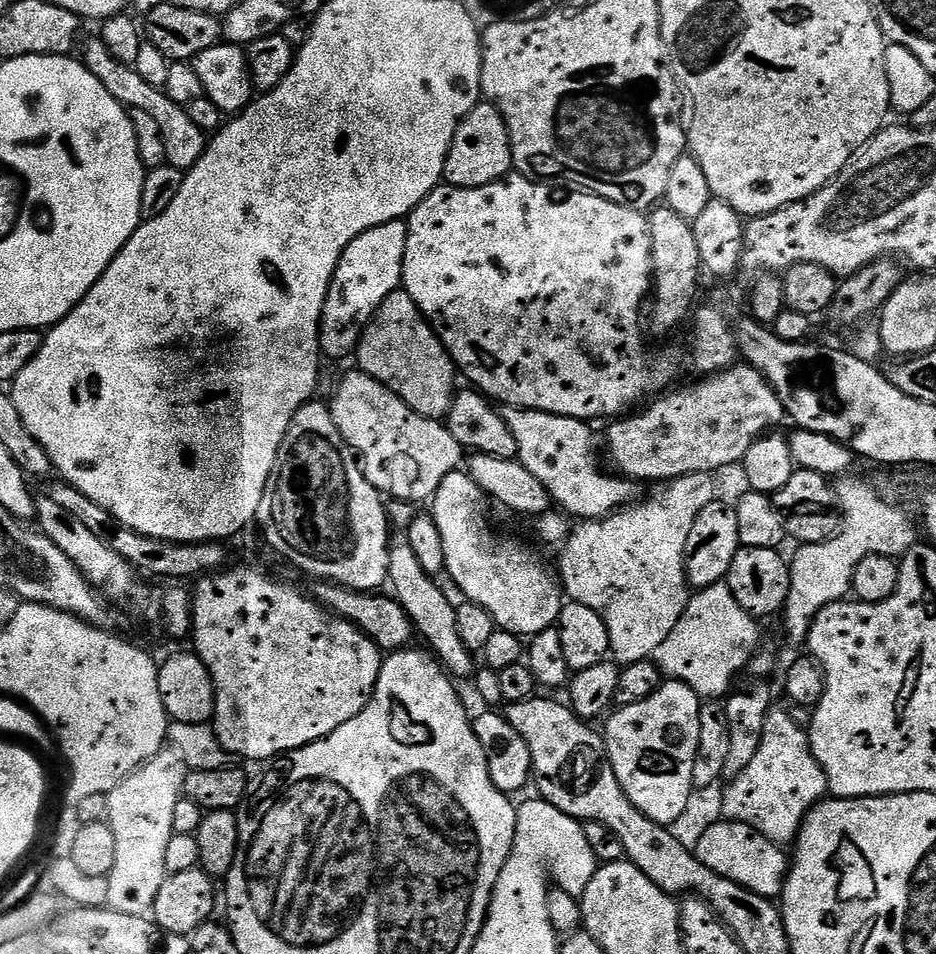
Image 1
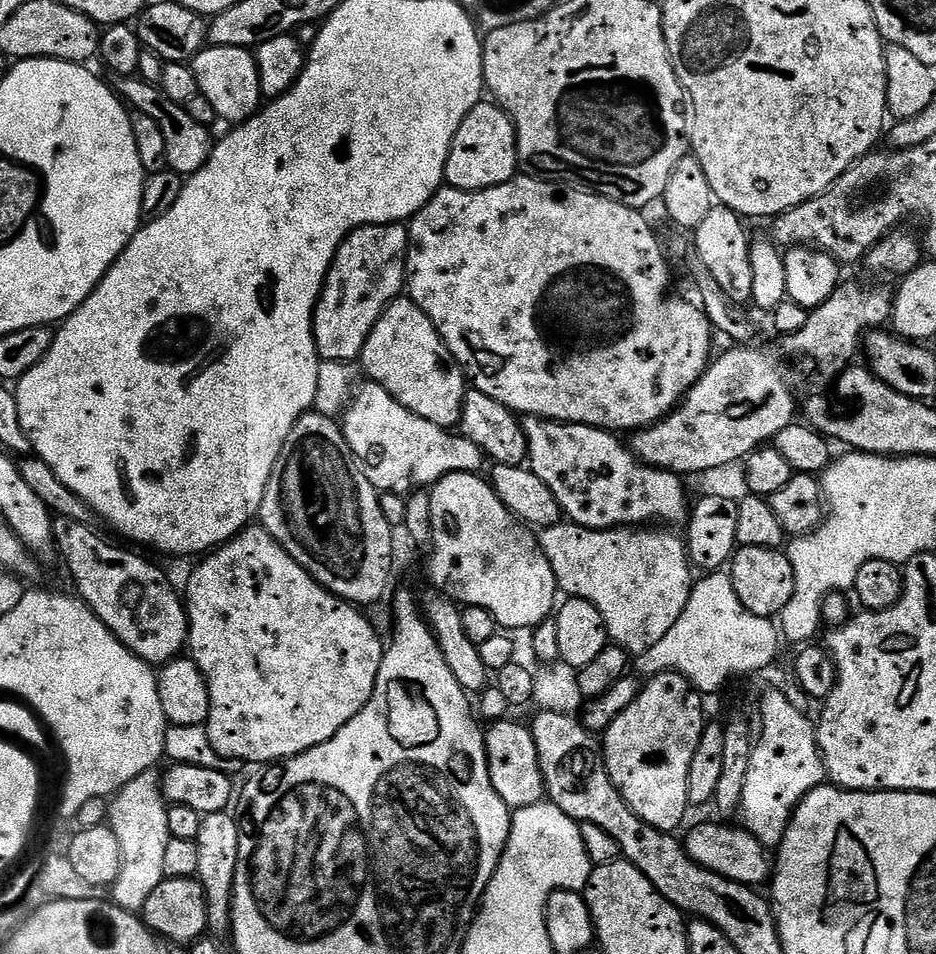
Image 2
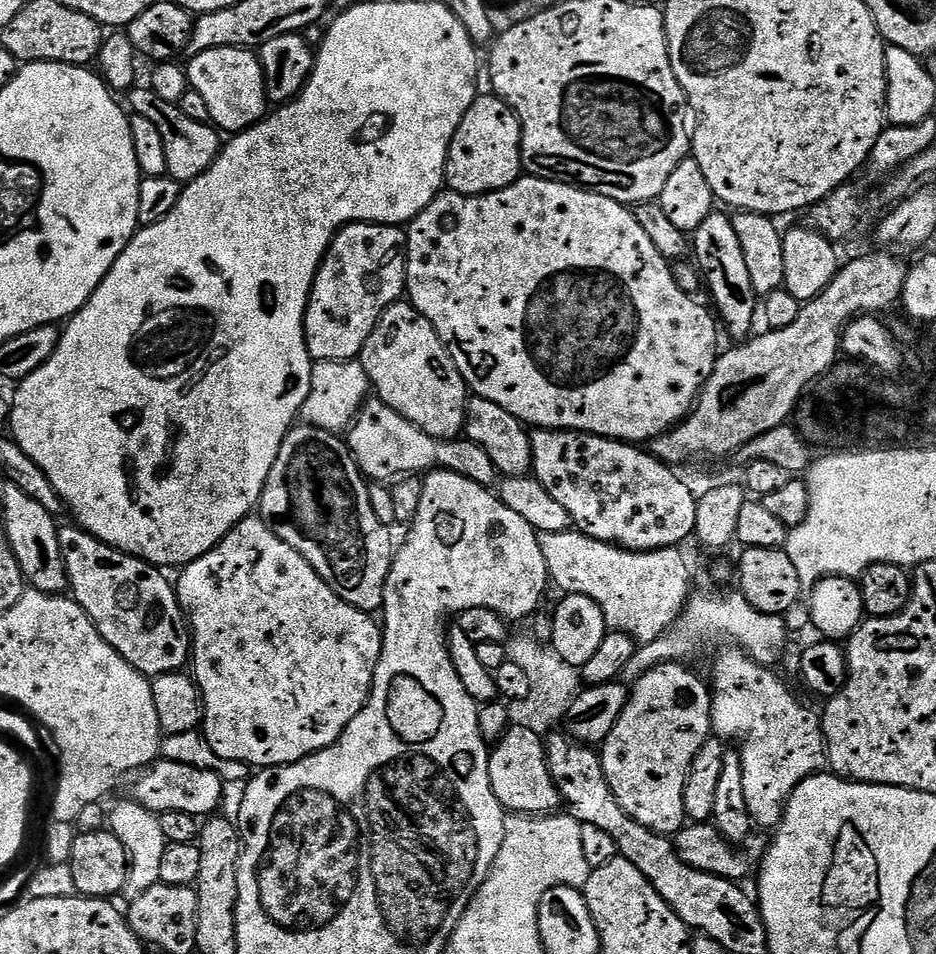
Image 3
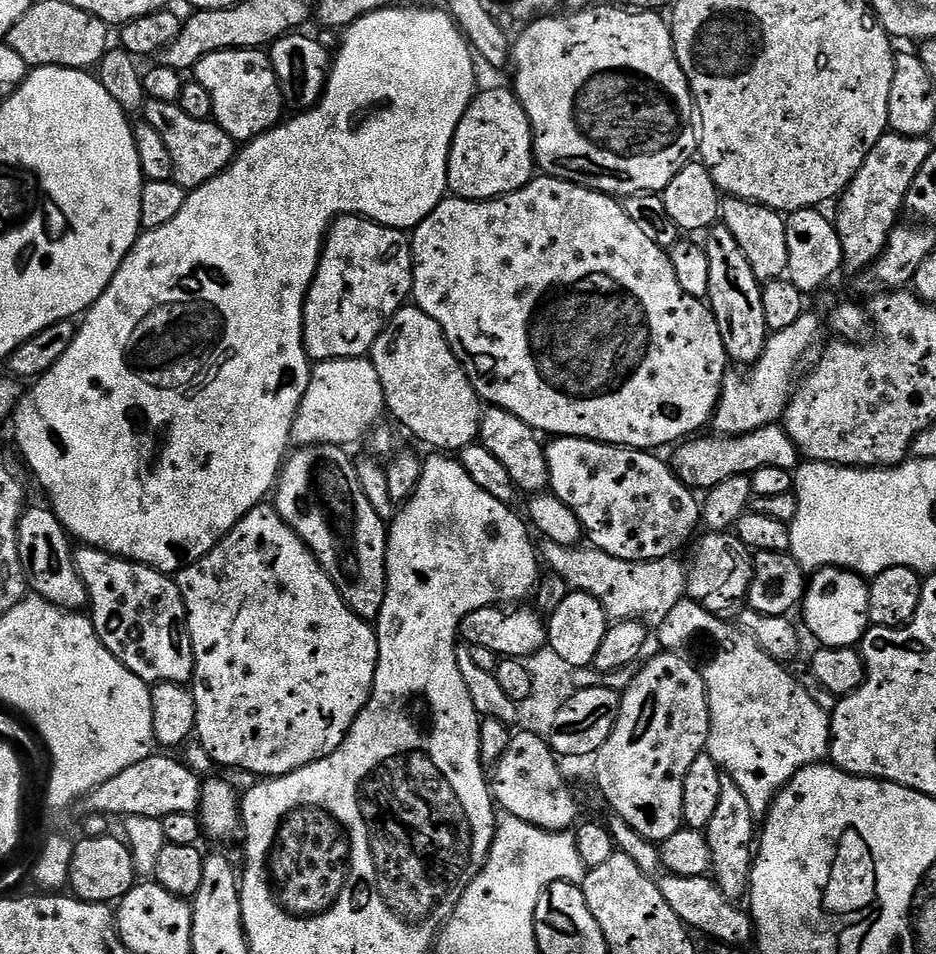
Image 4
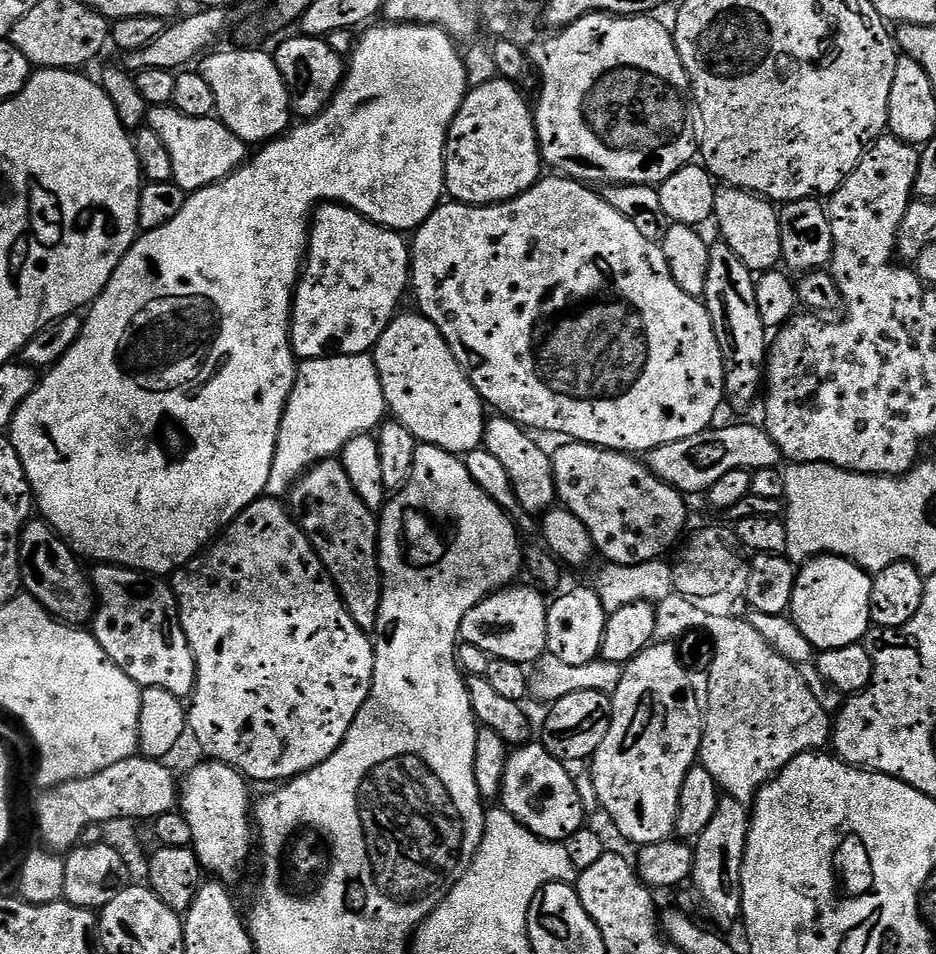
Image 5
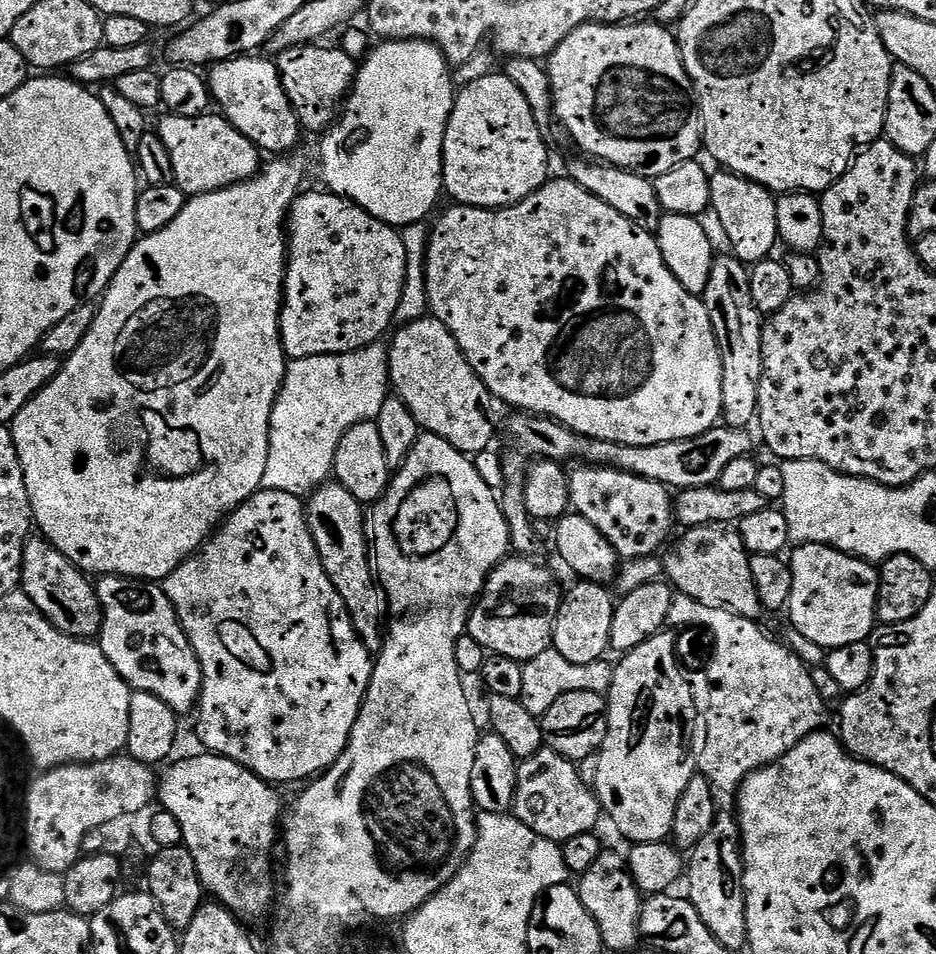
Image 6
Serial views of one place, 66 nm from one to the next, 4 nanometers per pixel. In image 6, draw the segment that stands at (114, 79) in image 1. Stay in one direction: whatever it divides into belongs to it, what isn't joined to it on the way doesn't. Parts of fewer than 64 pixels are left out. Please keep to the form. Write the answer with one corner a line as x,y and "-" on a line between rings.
164,114
158,125
162,143
174,165
172,183
177,184
185,197
191,198
217,192
252,179
262,167
262,153
246,134
242,134
223,115
174,116

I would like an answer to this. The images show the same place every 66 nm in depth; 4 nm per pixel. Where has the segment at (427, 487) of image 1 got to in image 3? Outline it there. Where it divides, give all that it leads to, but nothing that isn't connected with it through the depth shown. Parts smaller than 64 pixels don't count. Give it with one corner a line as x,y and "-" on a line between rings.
379,398
365,401
359,415
349,429
347,444
367,479
374,482
390,482
401,476
443,470
462,474
479,485
490,488
498,480
498,473
490,456
472,440
457,438
438,440
402,418
397,411
386,406

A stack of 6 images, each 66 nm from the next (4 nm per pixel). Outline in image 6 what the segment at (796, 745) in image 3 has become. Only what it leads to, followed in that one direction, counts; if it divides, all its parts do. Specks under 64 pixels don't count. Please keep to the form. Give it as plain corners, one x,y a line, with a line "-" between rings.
677,595
670,606
668,624
676,630
691,625
693,629
708,631
712,635
708,635
714,647
706,667
708,713
704,716
704,745
700,748
700,760
698,756
698,772
710,781
717,793
735,793
751,772
779,762
793,746
802,742
802,738
825,727
824,700
810,668
787,643
771,640
757,621
726,610
714,610
694,602
689,596

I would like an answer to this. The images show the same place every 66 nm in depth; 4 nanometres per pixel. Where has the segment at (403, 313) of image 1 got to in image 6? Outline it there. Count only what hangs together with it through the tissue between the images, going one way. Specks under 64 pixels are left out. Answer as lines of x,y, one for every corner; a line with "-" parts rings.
425,318
414,320
410,324
397,327
397,332
391,333
392,341
387,341
388,349
388,378
395,395
410,410
410,414
420,425
424,432
433,432
438,438
450,442
459,452
475,454
483,452
492,443
492,424
484,413
484,396
486,389
484,384
476,376
475,370
466,362
458,342
446,330
441,320

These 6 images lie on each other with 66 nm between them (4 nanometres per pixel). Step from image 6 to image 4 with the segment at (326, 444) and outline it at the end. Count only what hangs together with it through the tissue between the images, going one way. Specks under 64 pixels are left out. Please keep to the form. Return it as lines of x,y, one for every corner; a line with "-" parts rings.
371,359
322,360
313,367
310,384
306,386
306,394
298,406
292,423
292,440
300,446
349,446
355,440
362,439
364,431
369,427
368,432
377,423
375,420
385,412
384,391

